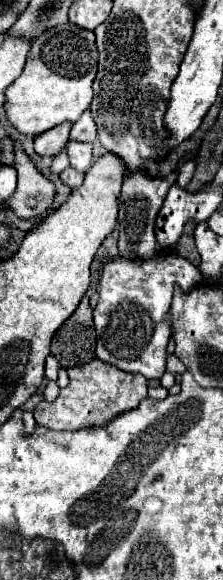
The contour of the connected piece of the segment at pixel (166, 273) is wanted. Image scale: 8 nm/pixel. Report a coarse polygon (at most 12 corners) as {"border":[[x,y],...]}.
{"border":[[172,252],[102,270],[96,356],[162,378],[174,284]]}

